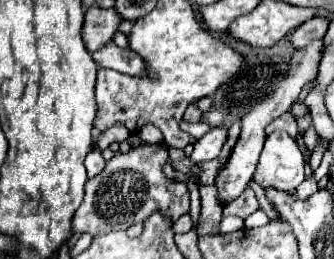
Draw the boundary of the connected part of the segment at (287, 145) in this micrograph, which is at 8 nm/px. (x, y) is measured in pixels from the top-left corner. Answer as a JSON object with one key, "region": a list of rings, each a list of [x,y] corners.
{"region":[[[273,131],[267,135],[253,181],[263,189],[273,187],[289,193],[303,183],[303,179],[303,155],[297,141],[287,131]]]}

